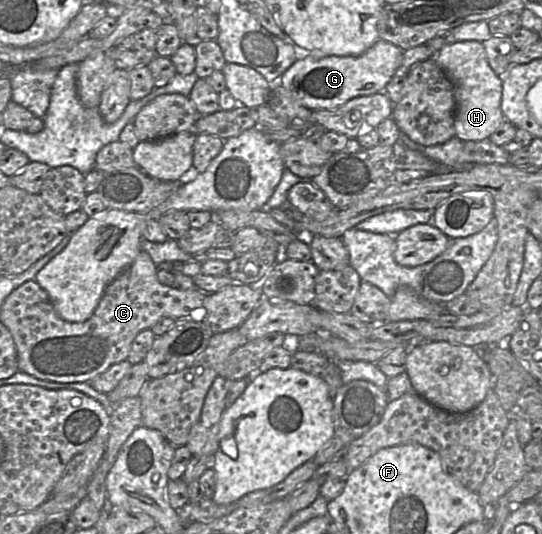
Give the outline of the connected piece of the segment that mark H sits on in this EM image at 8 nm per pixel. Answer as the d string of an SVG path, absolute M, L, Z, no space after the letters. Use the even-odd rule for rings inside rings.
M467 40L447 44L436 53L435 61L454 86L455 136L464 142L489 138L505 121L501 110L503 77L490 67L482 42Z

